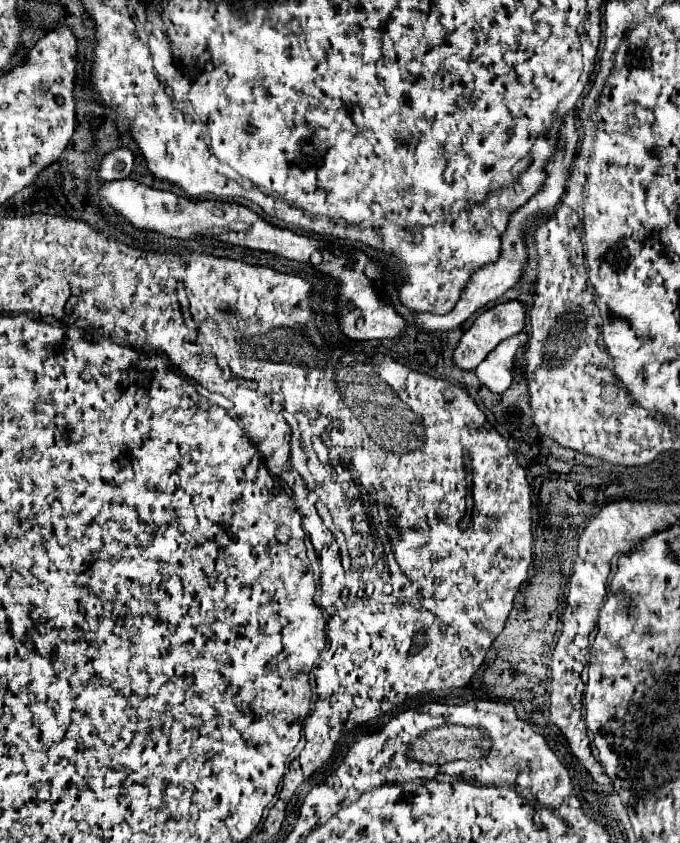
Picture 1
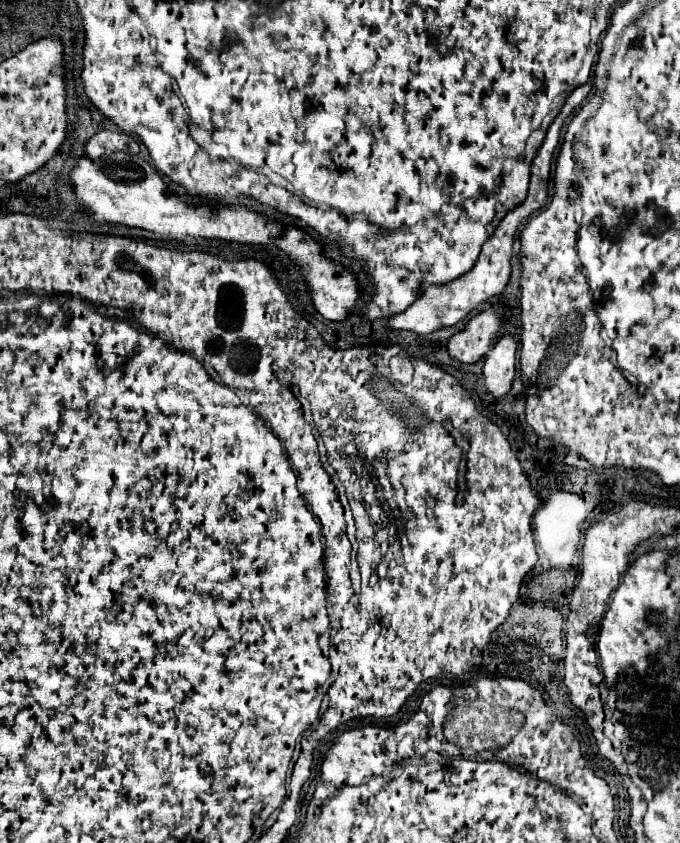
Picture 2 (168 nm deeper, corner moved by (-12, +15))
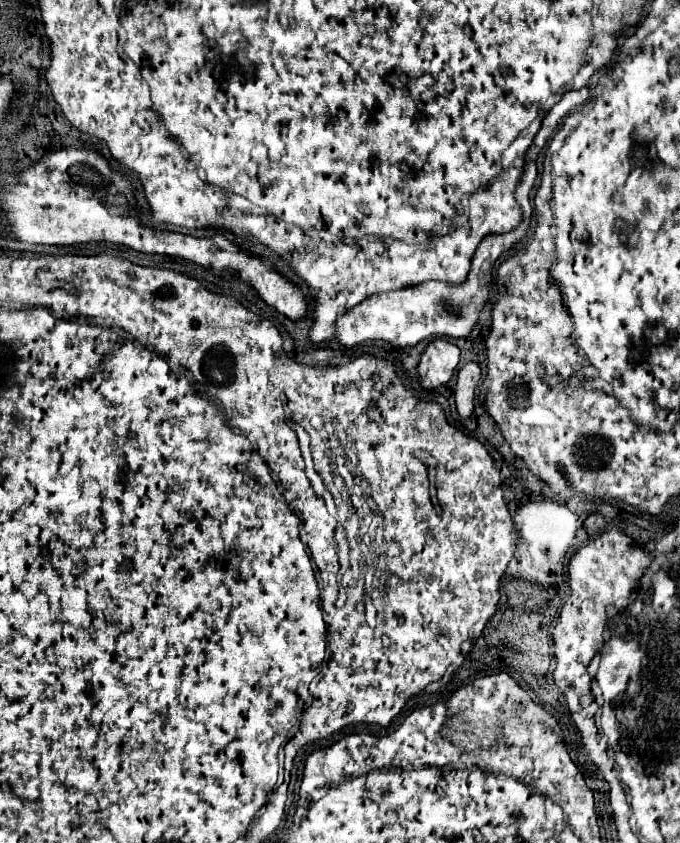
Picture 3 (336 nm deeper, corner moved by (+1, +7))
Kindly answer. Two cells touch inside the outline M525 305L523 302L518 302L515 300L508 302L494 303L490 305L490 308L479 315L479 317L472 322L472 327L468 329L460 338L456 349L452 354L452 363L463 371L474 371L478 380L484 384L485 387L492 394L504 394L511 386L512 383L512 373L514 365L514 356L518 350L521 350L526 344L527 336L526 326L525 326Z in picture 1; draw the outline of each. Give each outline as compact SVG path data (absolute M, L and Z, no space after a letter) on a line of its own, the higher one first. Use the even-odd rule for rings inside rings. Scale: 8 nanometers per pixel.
M515 300L508 302L494 303L490 308L479 315L479 317L472 322L472 327L468 329L460 338L456 349L452 354L452 363L463 371L475 371L476 367L484 361L488 353L494 350L501 341L509 339L517 333L525 331L525 305L523 302Z
M523 331L504 339L476 367L476 377L492 394L504 394L511 386L514 356L526 344L527 336Z

